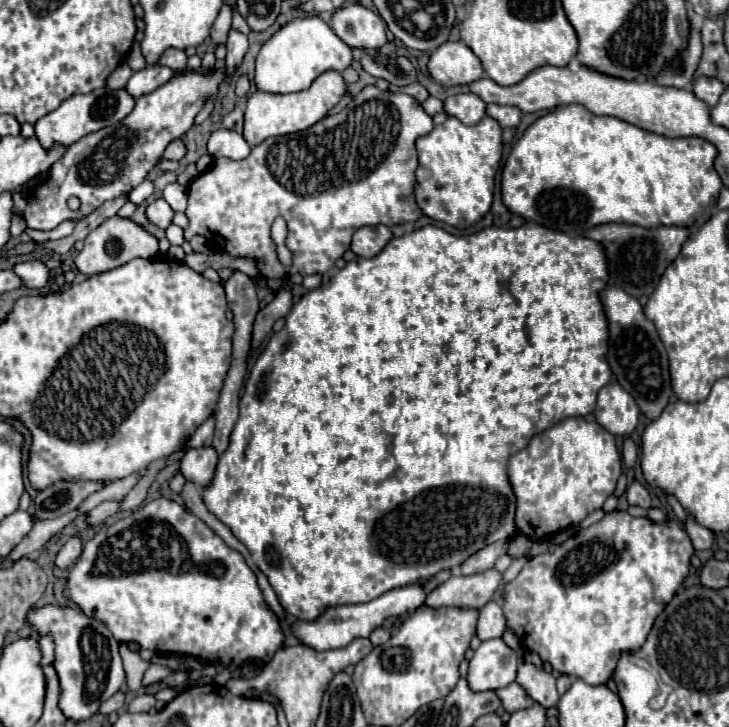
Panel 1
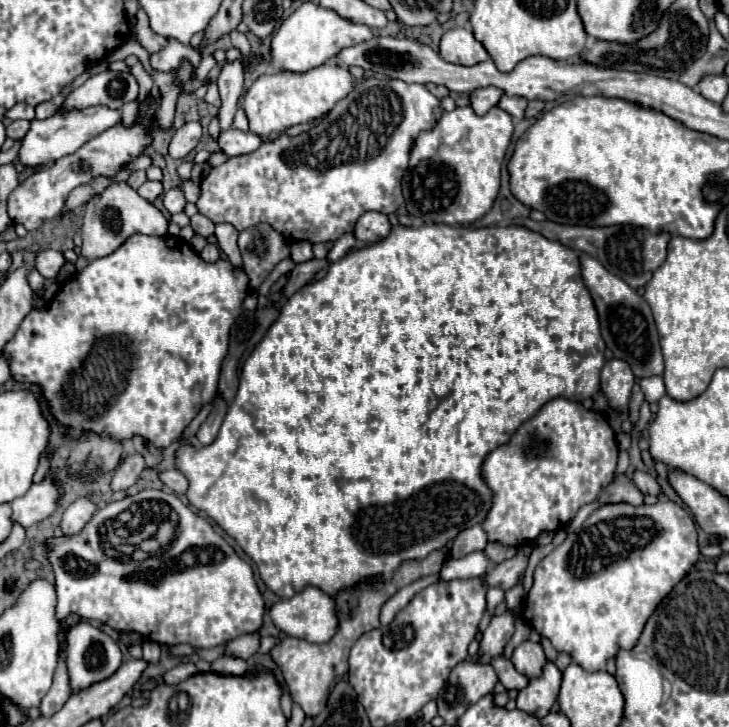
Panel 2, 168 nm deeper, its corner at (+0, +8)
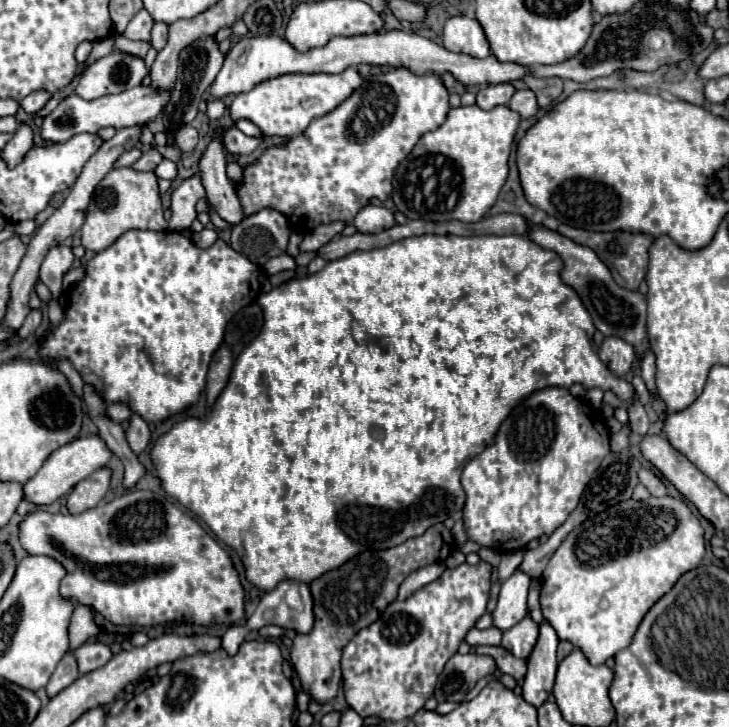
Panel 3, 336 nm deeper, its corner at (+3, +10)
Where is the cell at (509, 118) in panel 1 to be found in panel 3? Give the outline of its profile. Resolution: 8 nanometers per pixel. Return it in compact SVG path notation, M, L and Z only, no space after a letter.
M519 90L519 92L515 92L515 96L509 102L509 108L515 110L515 112L519 112L521 118L533 118L537 114L537 110L539 110L537 98L535 98L535 94L531 90Z

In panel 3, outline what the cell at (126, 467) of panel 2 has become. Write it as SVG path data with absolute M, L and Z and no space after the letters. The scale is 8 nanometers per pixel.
M131 414L129 428L127 428L127 442L135 454L143 452L149 444L149 426L139 414Z

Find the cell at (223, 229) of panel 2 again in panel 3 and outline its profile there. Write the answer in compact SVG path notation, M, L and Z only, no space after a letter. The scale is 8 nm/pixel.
M221 136L211 140L207 152L201 158L199 172L203 186L207 190L207 200L215 208L215 212L231 224L239 224L245 214L239 204L239 196L225 174L225 158L223 158L223 142Z

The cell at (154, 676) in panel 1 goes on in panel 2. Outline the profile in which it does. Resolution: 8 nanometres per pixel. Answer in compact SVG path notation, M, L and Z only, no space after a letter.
M144 642L142 648L144 648L144 660L148 664L158 664L158 660L160 660L160 646L156 642Z

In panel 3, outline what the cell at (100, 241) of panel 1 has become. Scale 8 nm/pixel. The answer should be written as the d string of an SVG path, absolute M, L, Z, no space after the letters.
M131 166L109 170L107 176L97 184L93 200L89 202L81 228L81 242L87 250L101 252L129 230L167 230L161 208L159 184L153 170L139 172Z

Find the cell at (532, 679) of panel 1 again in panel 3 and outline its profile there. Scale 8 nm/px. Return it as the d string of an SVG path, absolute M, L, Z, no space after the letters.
M525 616L519 624L503 632L501 646L511 654L515 654L517 658L527 658L537 642L537 632L539 632L539 626L529 616Z

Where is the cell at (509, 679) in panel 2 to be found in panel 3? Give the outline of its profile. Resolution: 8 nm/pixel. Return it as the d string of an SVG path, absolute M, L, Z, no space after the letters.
M477 646L475 650L477 650L479 654L489 654L489 656L493 656L493 660L497 662L497 668L499 668L503 674L513 676L517 682L523 680L525 672L527 672L527 660L511 656L511 652L507 652L507 650L501 648L501 646Z

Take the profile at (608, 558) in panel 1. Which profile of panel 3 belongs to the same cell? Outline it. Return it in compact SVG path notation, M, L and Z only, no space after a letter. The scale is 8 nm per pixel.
M651 496L645 502L619 502L615 508L577 526L549 560L543 572L541 590L543 618L557 630L561 640L569 640L573 646L581 648L591 664L605 664L607 658L613 658L619 650L631 644L631 638L649 608L673 588L683 572L697 568L703 556L705 530L683 500L673 496Z

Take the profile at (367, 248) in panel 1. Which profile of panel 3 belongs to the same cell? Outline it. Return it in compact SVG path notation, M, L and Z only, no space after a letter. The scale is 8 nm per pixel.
M365 206L357 212L353 224L363 234L375 234L395 226L395 216L385 206Z

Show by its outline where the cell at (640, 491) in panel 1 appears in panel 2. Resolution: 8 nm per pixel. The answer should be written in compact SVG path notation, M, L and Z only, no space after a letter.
M636 470L632 480L634 480L634 484L638 486L638 490L640 490L642 494L650 494L650 496L658 496L658 494L660 494L660 486L658 486L658 482L656 482L648 472L640 472L640 470Z

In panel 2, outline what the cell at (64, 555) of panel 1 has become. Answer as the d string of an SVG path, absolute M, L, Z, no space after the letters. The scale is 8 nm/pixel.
M80 498L74 504L70 504L62 516L62 522L60 522L62 534L74 536L80 530L84 530L84 526L90 522L94 510L96 510L96 506L88 498Z

